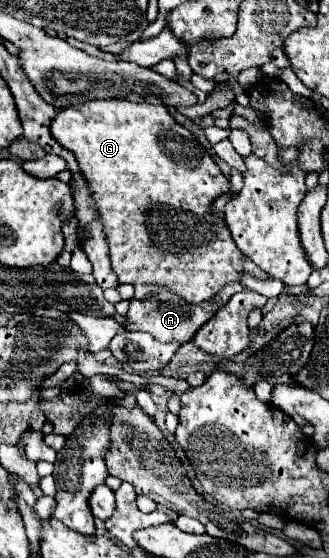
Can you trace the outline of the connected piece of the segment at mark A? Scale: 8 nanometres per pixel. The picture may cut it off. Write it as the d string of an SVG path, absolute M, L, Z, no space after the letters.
M228 283L214 299L210 301L202 301L202 303L188 303L182 301L180 295L174 295L172 291L166 291L166 287L160 287L158 293L150 295L150 299L130 299L130 309L126 313L128 321L128 329L130 331L146 331L152 333L158 341L162 343L188 343L190 339L194 339L194 335L198 333L198 329L208 323L222 307L226 301L230 301L230 297L238 291L242 291L244 287L240 283Z

